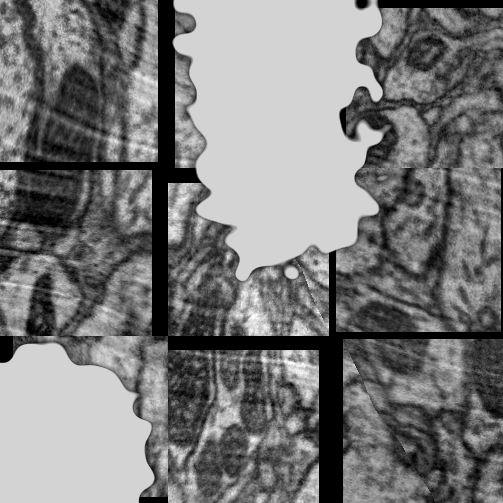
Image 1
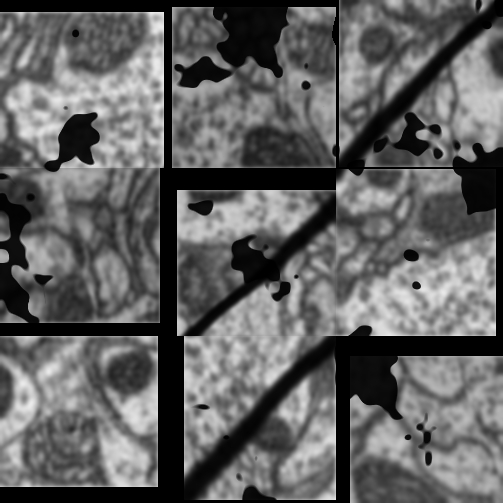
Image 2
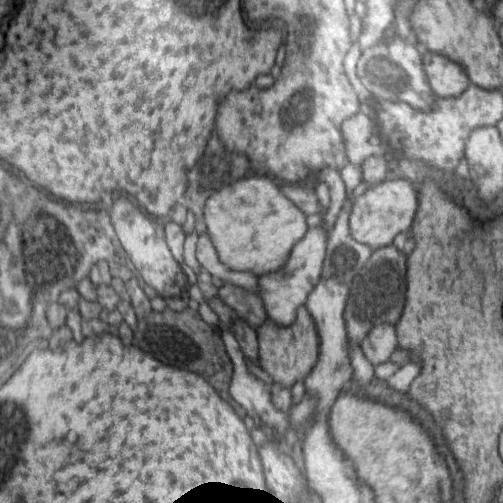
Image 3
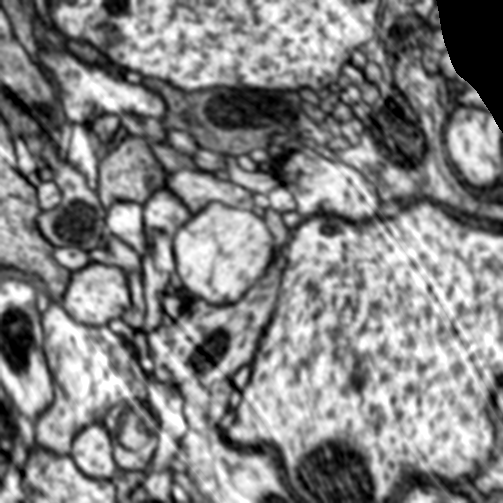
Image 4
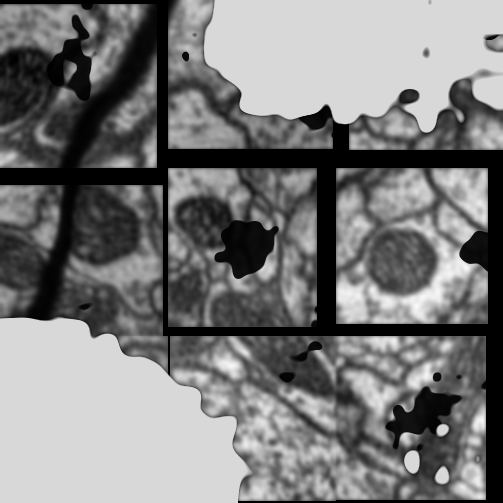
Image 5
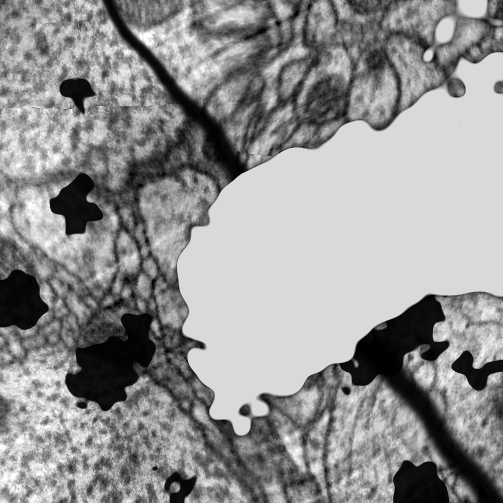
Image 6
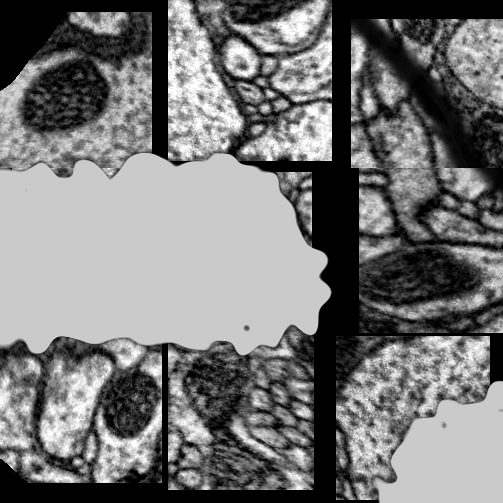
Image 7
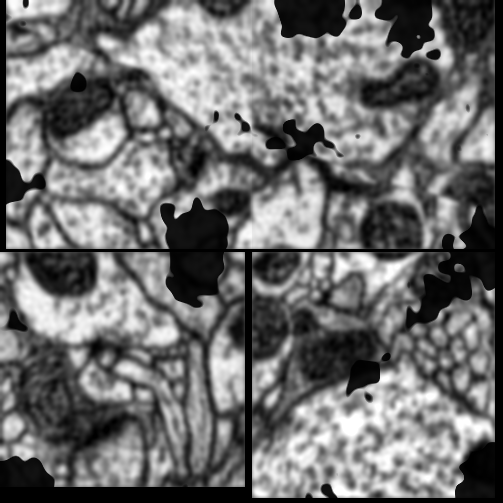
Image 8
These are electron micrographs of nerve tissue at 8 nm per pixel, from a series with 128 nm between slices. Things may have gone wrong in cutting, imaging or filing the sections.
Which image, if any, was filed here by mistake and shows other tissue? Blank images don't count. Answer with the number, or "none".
1

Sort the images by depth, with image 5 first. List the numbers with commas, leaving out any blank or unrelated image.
5, 7, 8, 2, 6, 4, 3

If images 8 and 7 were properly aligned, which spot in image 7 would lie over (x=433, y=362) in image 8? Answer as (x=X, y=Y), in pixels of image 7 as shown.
(x=308, y=419)

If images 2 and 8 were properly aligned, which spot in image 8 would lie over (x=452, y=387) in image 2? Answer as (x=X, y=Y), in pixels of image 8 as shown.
(x=97, y=151)

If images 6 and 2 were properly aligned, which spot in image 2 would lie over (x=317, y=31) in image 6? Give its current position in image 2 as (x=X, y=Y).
(x=122, y=226)

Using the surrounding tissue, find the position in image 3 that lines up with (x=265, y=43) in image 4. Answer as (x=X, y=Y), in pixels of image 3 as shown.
(x=136, y=393)

